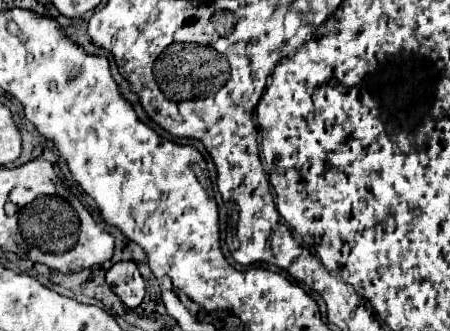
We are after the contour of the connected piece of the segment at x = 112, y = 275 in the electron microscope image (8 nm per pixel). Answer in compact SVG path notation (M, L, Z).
M117 262L107 270L107 284L127 308L137 308L145 298L145 280L135 262Z

